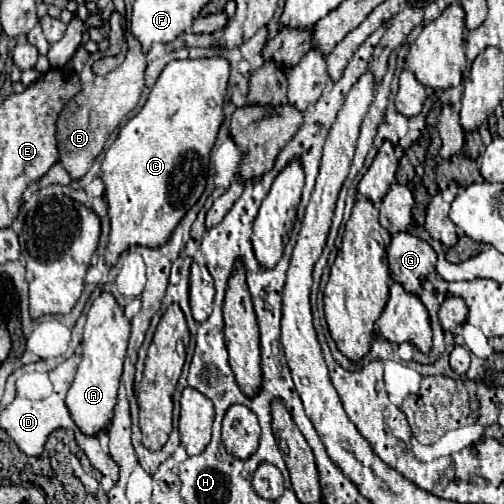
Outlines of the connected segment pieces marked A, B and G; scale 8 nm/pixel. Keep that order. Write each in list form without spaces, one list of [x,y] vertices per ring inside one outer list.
[[[102,292],[88,310],[84,340],[82,340],[82,362],[66,394],[66,408],[84,436],[98,436],[100,432],[110,428],[110,420],[114,418],[114,404],[116,404],[118,384],[126,358],[128,338],[130,338],[130,322],[126,320],[124,310],[116,304],[112,294]]]
[[[126,27],[125,39],[128,45],[126,58],[116,70],[108,72],[106,76],[94,76],[92,64],[100,58],[100,54],[92,54],[80,72],[80,92],[62,108],[56,120],[56,144],[60,154],[60,164],[66,168],[72,180],[80,180],[96,156],[102,152],[108,136],[118,128],[124,116],[128,116],[142,94],[144,88],[144,70],[146,70],[146,56],[142,54],[140,44]]]
[[[398,232],[388,246],[388,264],[392,280],[418,296],[422,292],[422,280],[434,270],[436,252],[424,240],[408,232]]]

